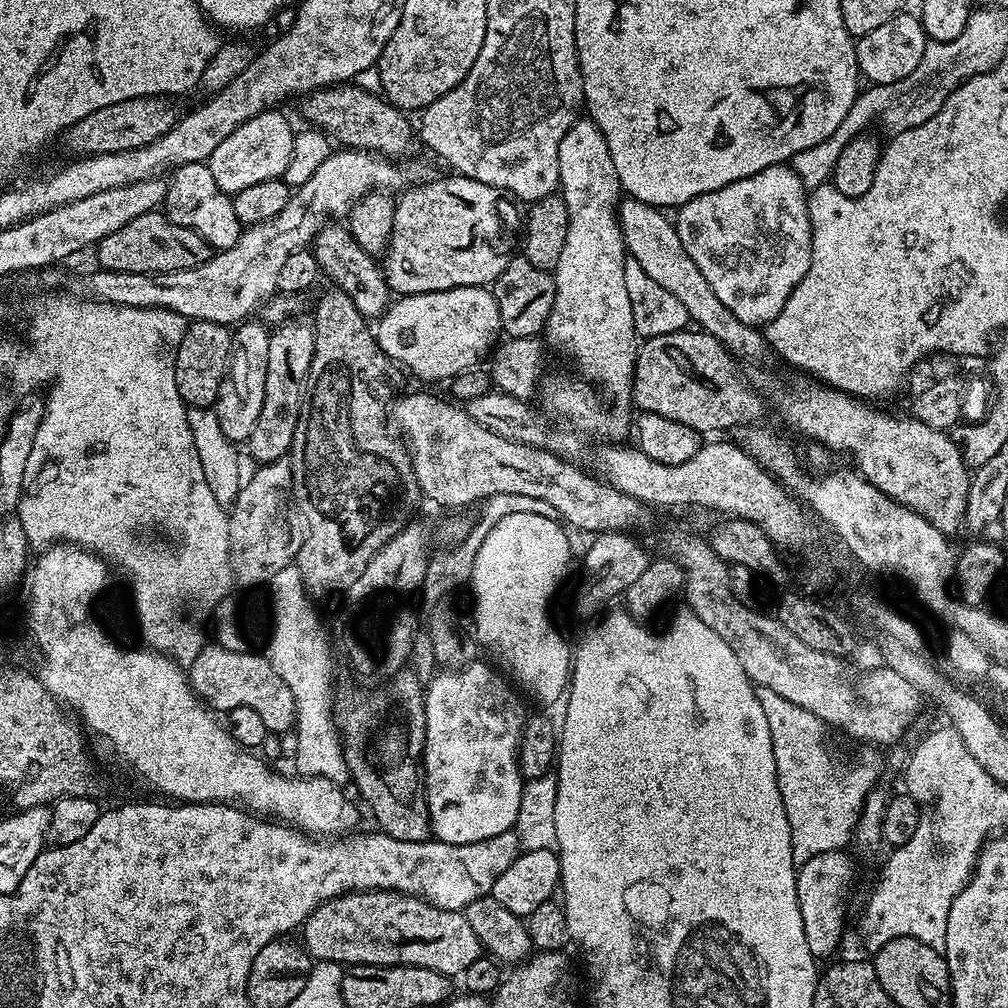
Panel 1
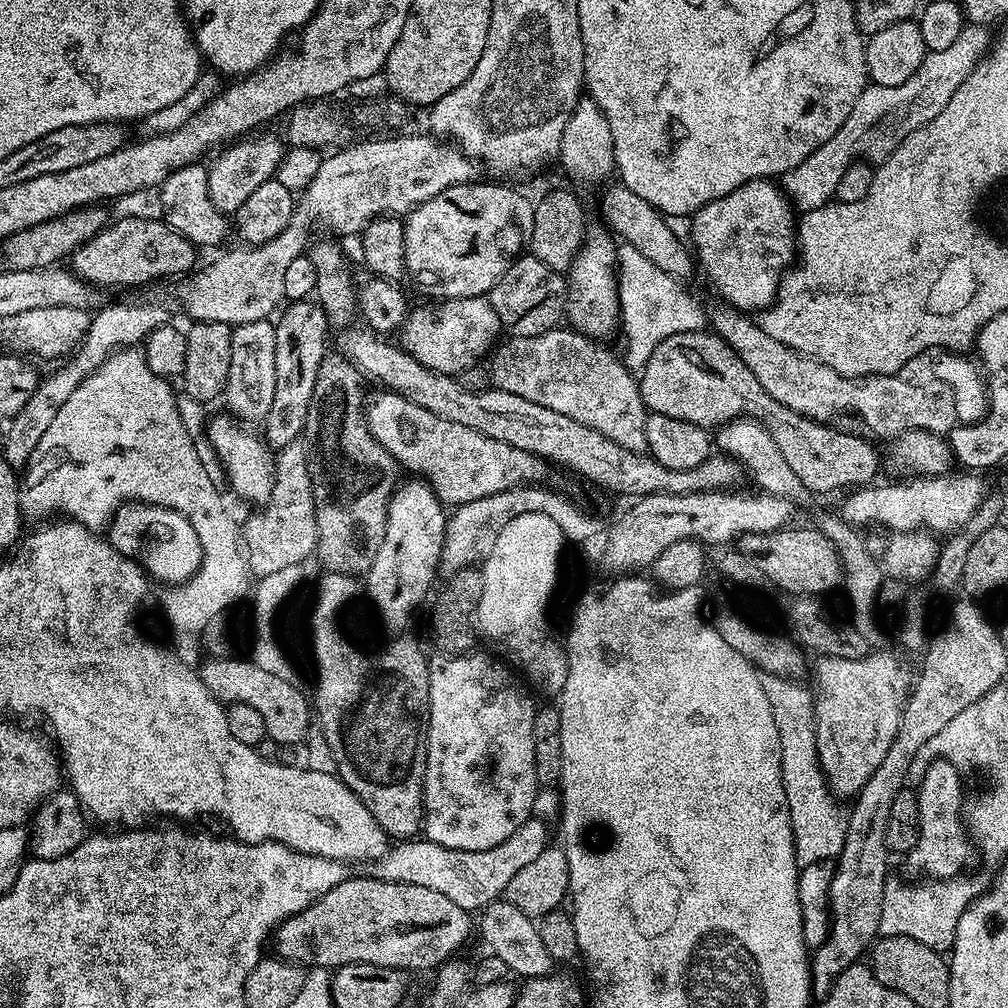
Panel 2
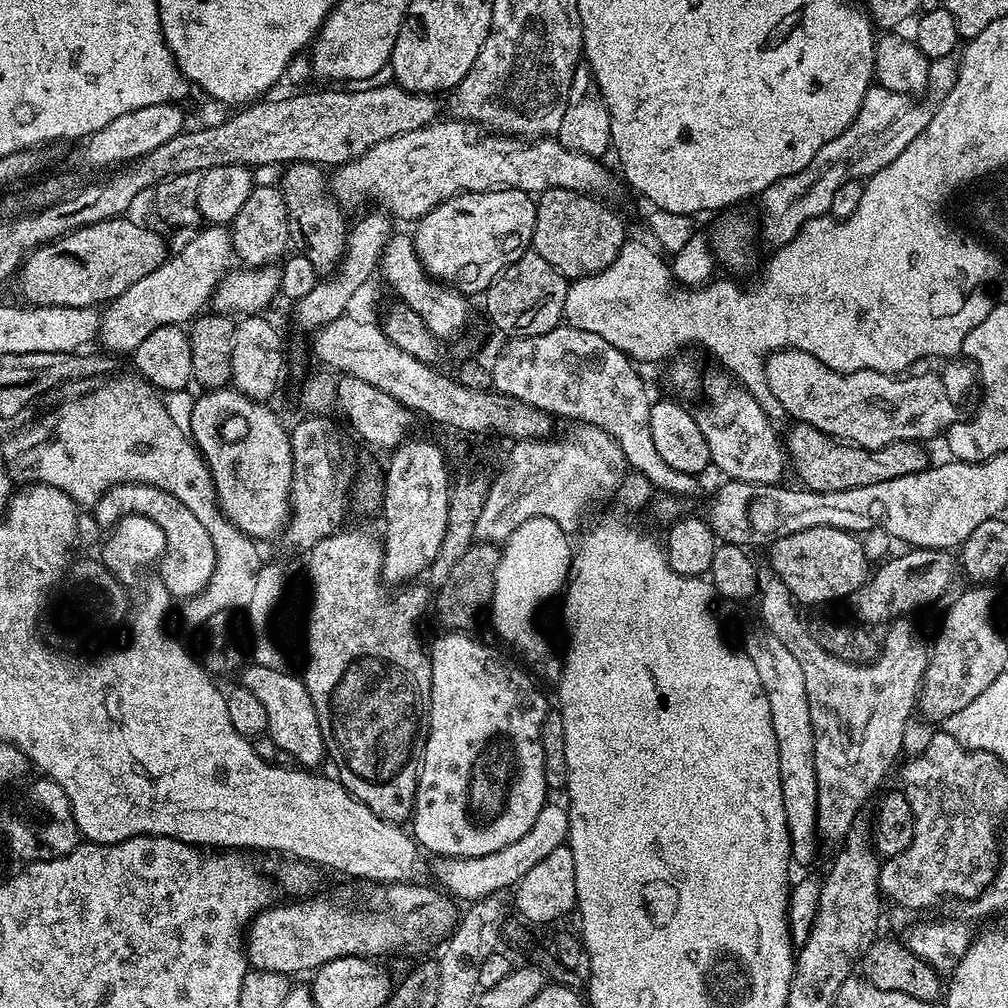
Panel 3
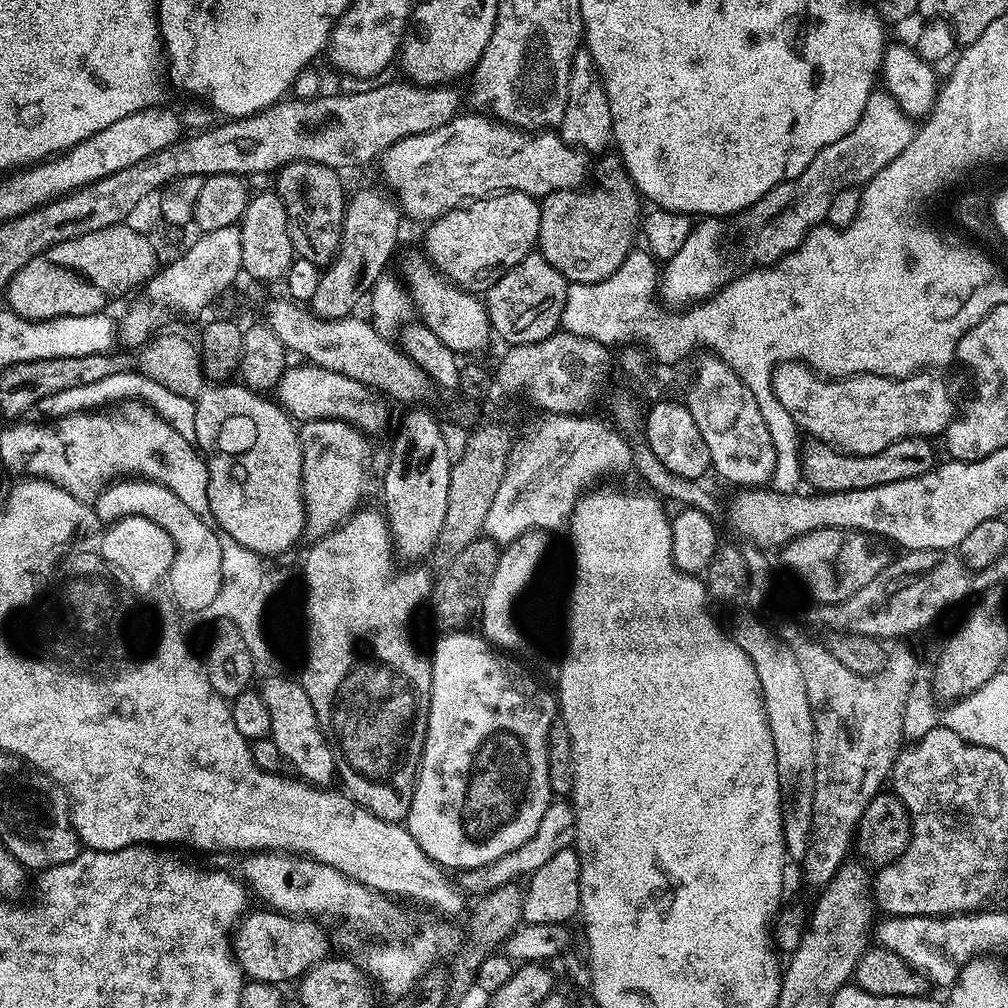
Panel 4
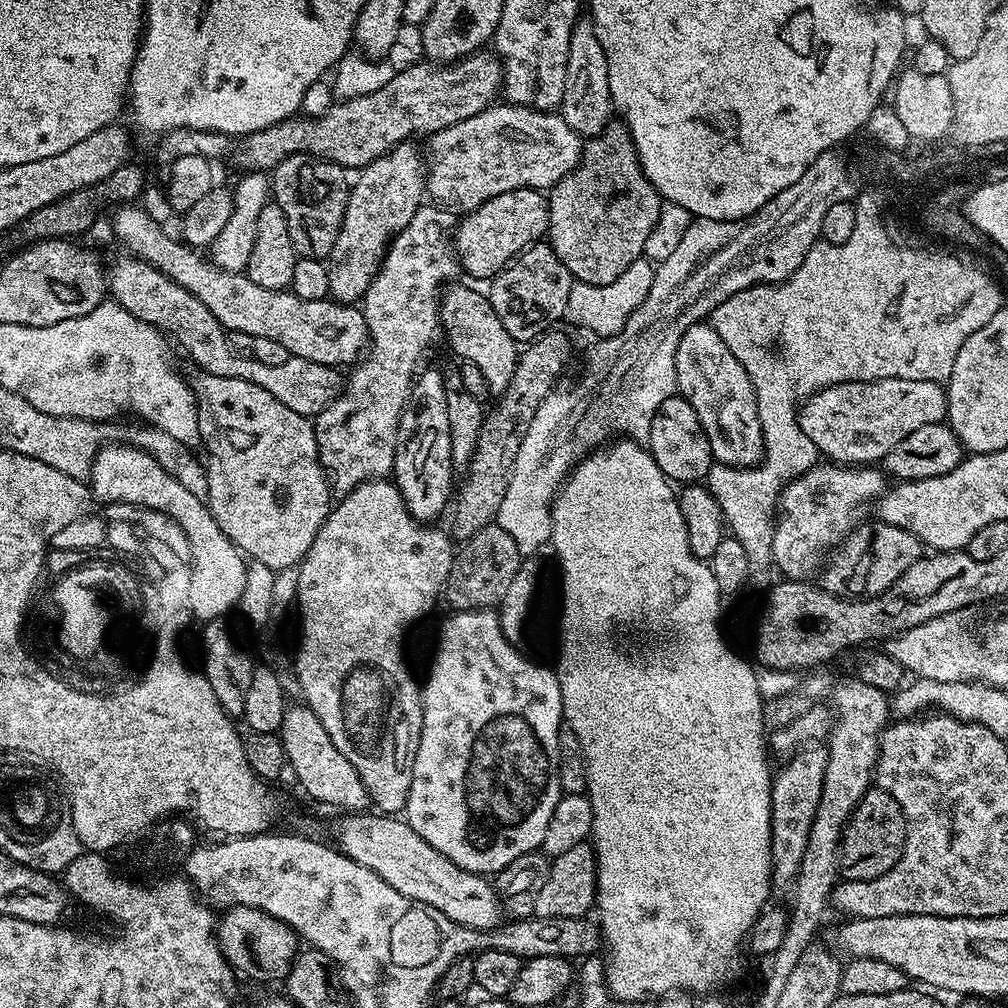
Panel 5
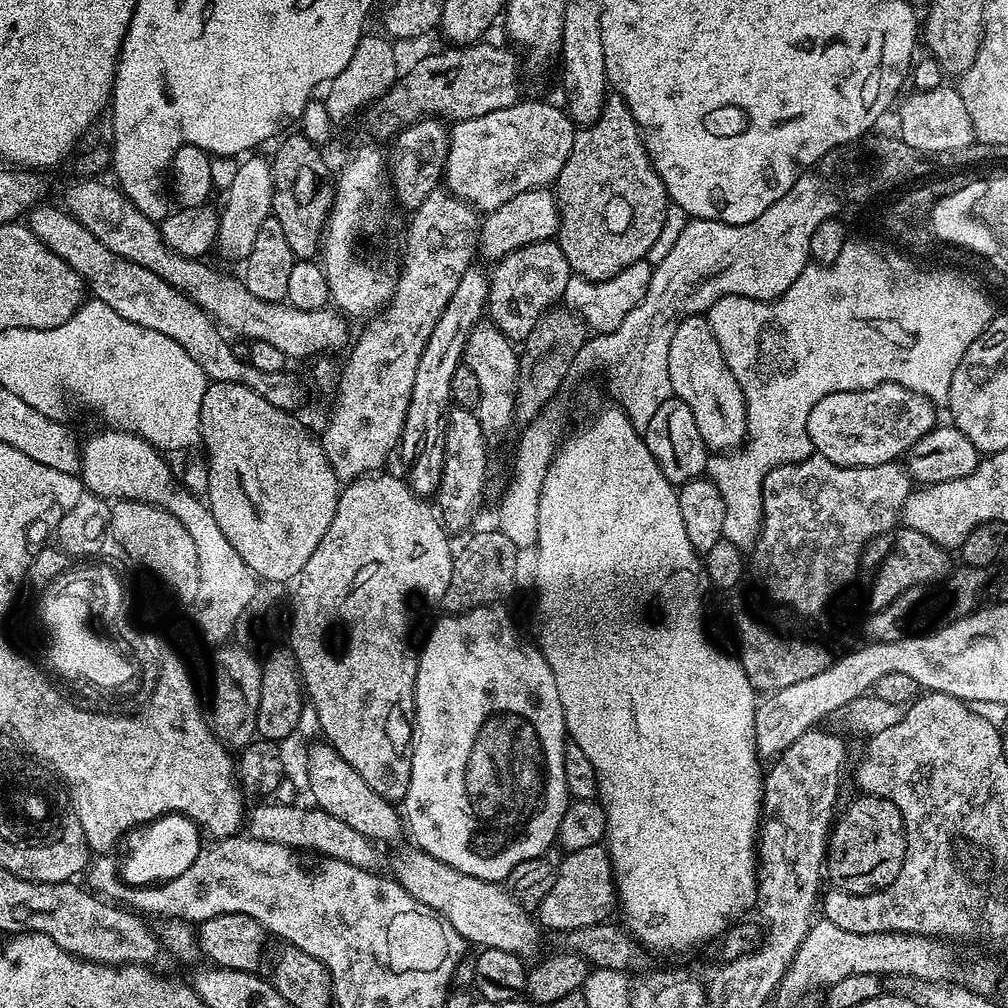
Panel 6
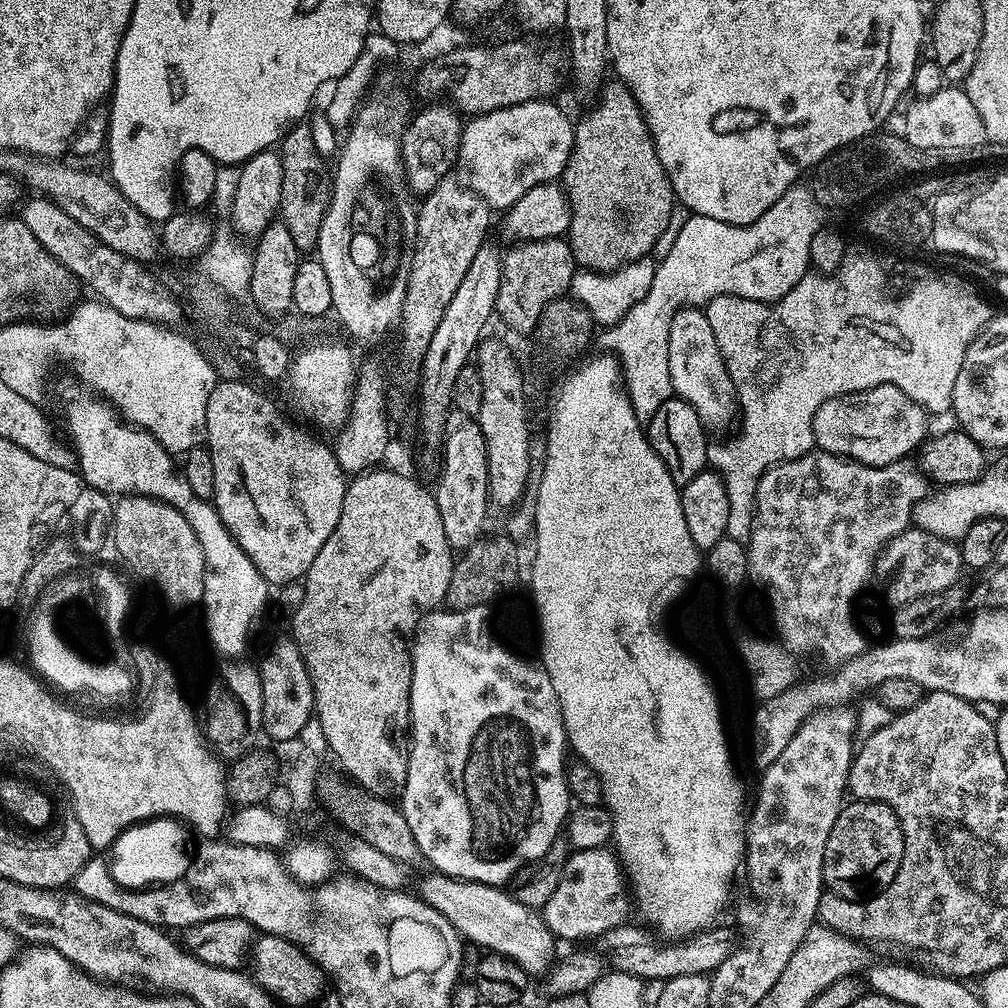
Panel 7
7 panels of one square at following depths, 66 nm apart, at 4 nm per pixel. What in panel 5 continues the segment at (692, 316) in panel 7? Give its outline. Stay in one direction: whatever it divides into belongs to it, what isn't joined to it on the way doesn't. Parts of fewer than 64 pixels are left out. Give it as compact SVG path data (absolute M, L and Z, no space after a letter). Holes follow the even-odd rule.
M711 323L694 324L684 332L675 354L677 393L690 402L698 415L699 425L710 442L712 459L715 463L747 470L755 467L764 456L764 435L761 419L758 418L757 398L752 383L742 364L738 362L722 338L718 337Z

